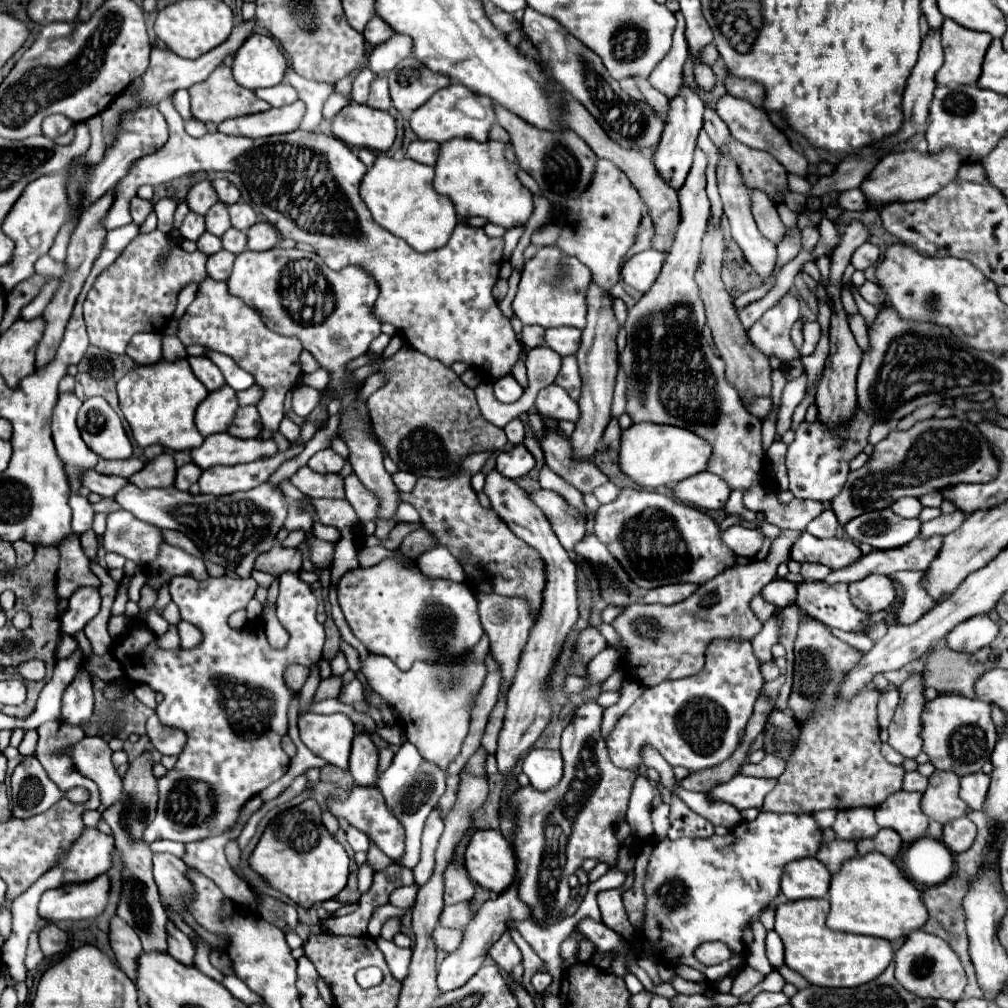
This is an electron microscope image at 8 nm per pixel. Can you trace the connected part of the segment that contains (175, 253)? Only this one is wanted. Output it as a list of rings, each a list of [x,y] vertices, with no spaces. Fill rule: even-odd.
[[[160,230],[138,234],[116,262],[96,278],[84,300],[90,344],[114,354],[124,354],[136,332],[162,332],[172,320],[178,292],[188,282],[202,282],[208,276],[206,258],[200,250],[188,254],[180,246],[174,246],[170,236]],[[160,254],[166,254],[164,264],[158,264]]]

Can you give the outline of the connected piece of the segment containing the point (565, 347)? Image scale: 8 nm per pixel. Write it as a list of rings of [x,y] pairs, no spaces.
[[[564,326],[564,328],[548,328],[544,340],[560,356],[570,356],[570,354],[578,352],[580,336],[582,336],[582,330],[578,330],[578,328],[566,328]]]

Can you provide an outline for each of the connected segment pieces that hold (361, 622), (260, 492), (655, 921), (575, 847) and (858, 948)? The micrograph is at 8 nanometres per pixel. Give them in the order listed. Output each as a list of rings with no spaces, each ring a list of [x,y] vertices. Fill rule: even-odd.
[[[396,550],[394,556],[380,560],[376,566],[348,570],[336,588],[338,588],[340,610],[352,634],[370,652],[388,656],[400,670],[410,670],[410,666],[418,660],[450,662],[450,658],[458,658],[458,654],[466,654],[466,650],[472,650],[484,634],[478,616],[478,600],[474,584],[470,580],[452,582],[444,578],[428,578],[420,572],[416,560],[404,556],[400,550]]]
[[[264,482],[252,490],[214,496],[214,494],[190,494],[170,488],[152,488],[140,490],[134,484],[128,484],[116,494],[116,502],[132,512],[138,520],[148,524],[158,524],[158,528],[170,528],[186,534],[198,550],[202,550],[204,558],[224,566],[226,570],[234,570],[238,576],[250,576],[254,568],[254,560],[272,550],[276,544],[276,534],[284,526],[288,504],[280,486]]]
[[[760,812],[754,822],[742,822],[736,826],[736,830],[730,830],[726,836],[712,836],[706,840],[664,840],[660,842],[648,864],[646,880],[644,880],[644,894],[646,894],[646,906],[644,906],[644,922],[642,922],[642,936],[652,946],[652,954],[660,964],[666,966],[690,966],[706,974],[708,982],[718,992],[730,992],[730,986],[734,978],[738,976],[738,970],[746,966],[746,946],[742,942],[742,928],[750,924],[752,918],[756,918],[780,892],[780,876],[786,866],[786,862],[814,856],[822,840],[822,832],[812,820],[810,814],[774,814],[774,812]],[[720,940],[732,950],[732,958],[728,958],[722,964],[716,966],[704,966],[696,960],[694,950],[704,944]]]
[[[584,702],[572,722],[562,732],[562,758],[564,758],[564,776],[552,790],[536,792],[534,786],[520,786],[510,798],[510,804],[516,808],[514,818],[514,850],[518,856],[518,898],[526,902],[532,910],[532,922],[538,926],[554,926],[560,922],[560,914],[570,900],[568,876],[574,874],[586,858],[594,858],[598,862],[606,862],[608,866],[616,866],[620,842],[616,840],[616,824],[626,818],[628,800],[632,794],[632,786],[636,780],[636,772],[616,768],[608,758],[606,740],[600,734],[604,708],[592,702]]]
[[[802,898],[776,908],[774,930],[784,942],[784,962],[800,972],[810,984],[832,988],[854,988],[880,976],[892,960],[892,946],[884,938],[834,932],[826,926],[830,902],[826,898]]]

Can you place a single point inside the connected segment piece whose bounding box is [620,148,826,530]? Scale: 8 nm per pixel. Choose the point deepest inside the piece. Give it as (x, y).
(674, 377)

